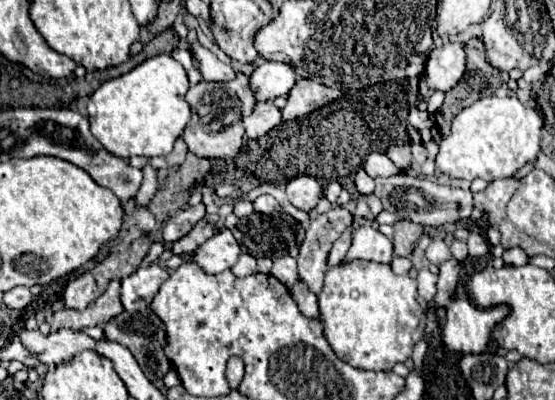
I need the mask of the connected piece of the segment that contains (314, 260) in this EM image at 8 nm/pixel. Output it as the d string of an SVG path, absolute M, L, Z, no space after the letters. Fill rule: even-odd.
M335 207L311 221L307 227L307 237L297 255L299 277L313 293L323 287L323 277L327 271L327 255L333 241L353 223L351 211L345 207Z

